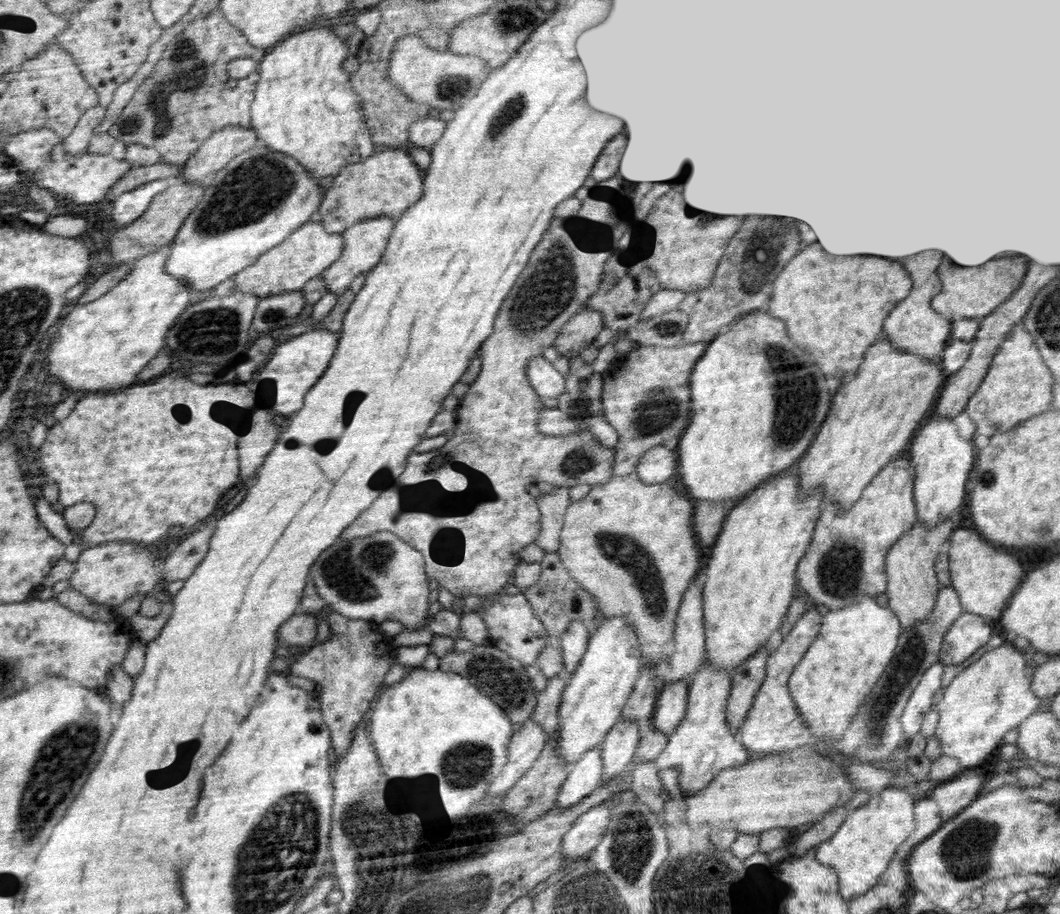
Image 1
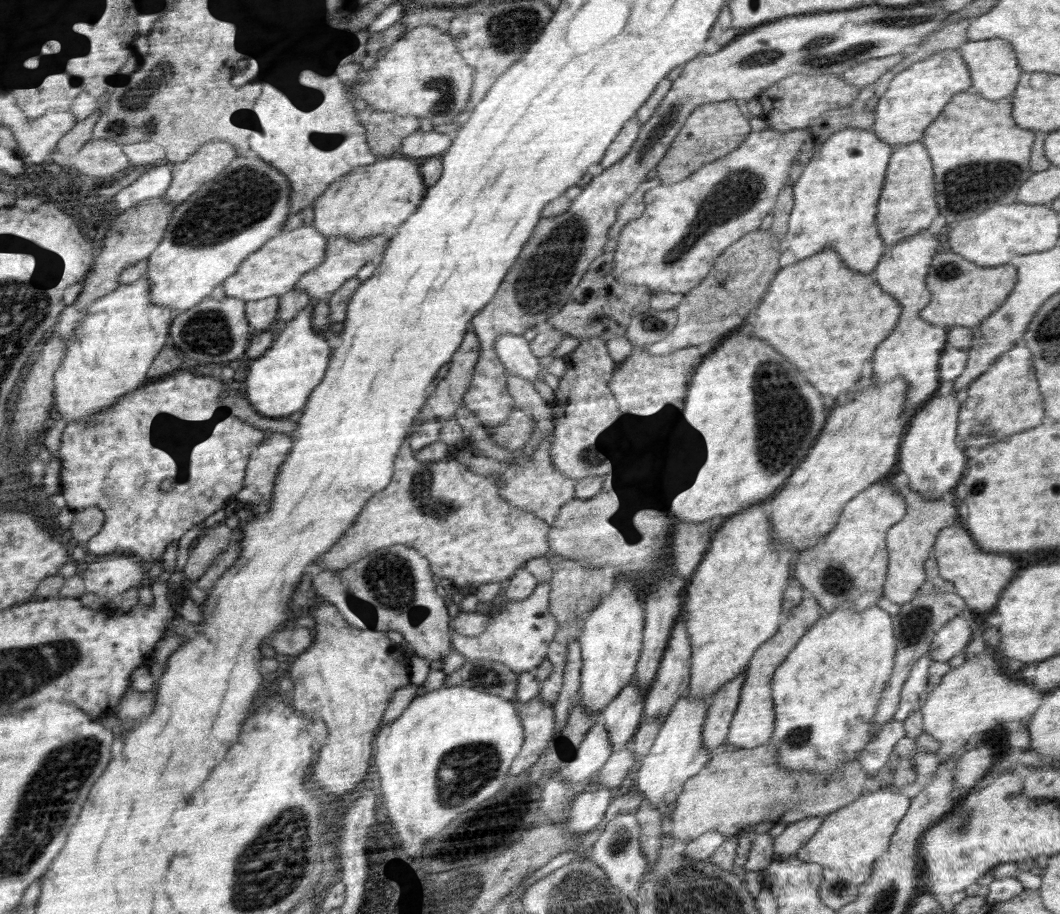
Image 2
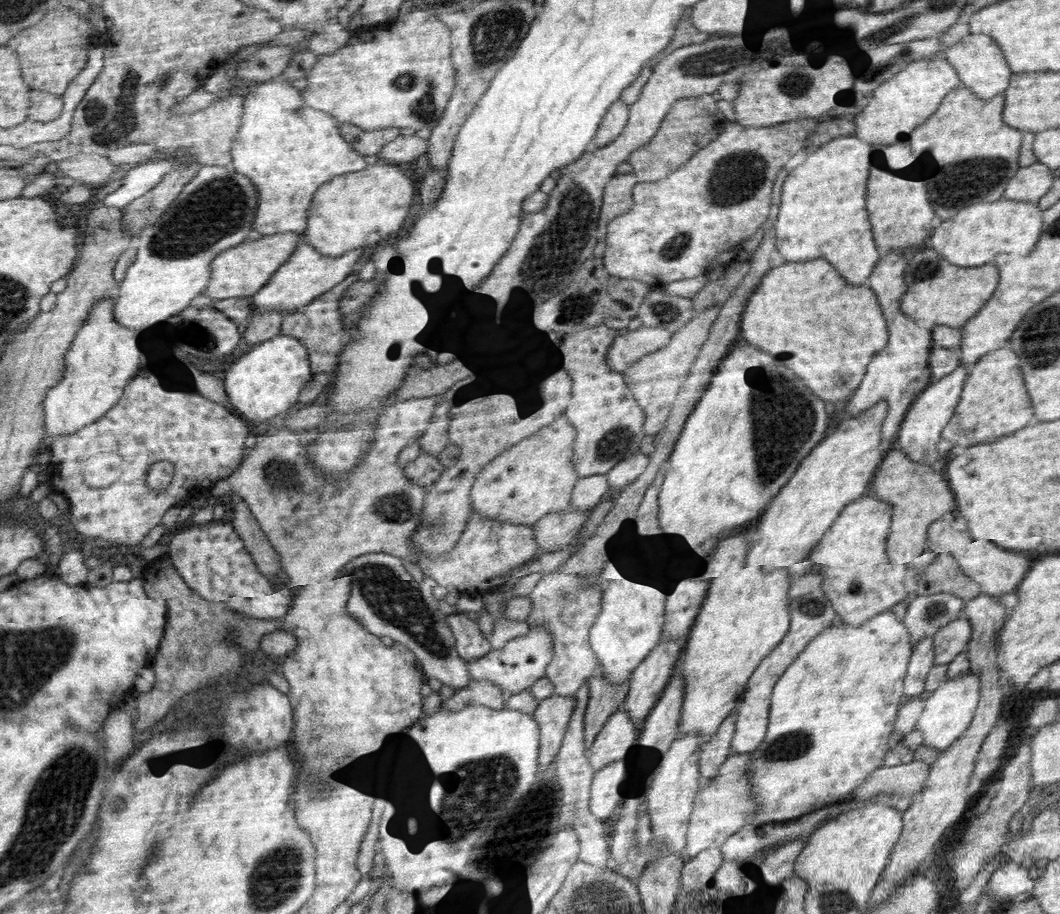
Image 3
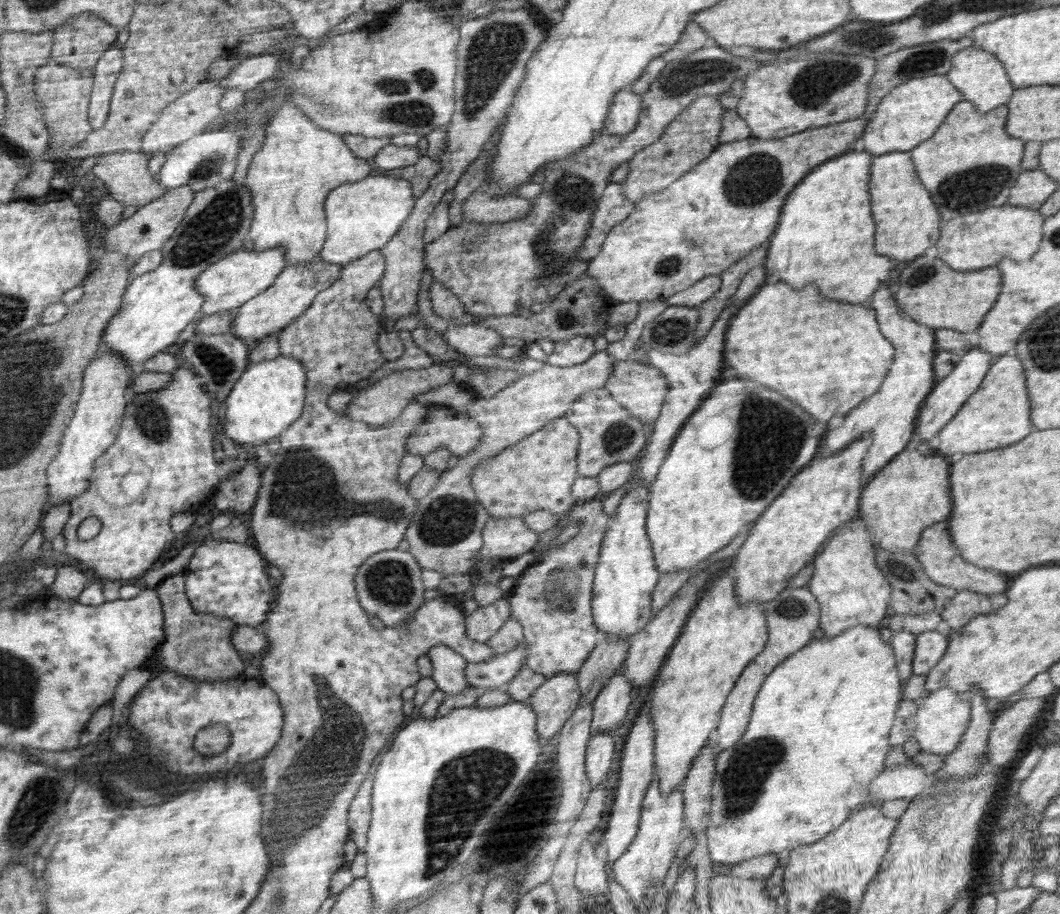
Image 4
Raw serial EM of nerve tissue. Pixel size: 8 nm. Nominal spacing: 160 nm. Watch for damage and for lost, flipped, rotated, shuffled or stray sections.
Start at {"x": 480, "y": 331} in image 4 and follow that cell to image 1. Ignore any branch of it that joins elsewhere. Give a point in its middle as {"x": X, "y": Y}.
{"x": 549, "y": 383}

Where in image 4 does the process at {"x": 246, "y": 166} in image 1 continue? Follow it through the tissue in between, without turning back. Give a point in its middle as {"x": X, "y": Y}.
{"x": 158, "y": 306}

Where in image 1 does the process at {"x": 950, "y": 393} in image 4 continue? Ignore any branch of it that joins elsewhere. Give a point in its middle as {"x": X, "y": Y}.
{"x": 942, "y": 461}

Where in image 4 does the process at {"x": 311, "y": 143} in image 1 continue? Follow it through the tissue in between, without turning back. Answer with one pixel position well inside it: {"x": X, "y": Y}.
{"x": 300, "y": 163}

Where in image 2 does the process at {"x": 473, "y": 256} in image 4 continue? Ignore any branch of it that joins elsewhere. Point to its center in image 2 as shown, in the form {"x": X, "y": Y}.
{"x": 565, "y": 246}

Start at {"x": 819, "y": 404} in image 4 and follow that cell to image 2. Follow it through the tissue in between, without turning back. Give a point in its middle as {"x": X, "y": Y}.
{"x": 828, "y": 320}

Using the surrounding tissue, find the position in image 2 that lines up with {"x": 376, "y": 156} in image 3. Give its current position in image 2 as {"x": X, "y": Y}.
{"x": 383, "y": 157}

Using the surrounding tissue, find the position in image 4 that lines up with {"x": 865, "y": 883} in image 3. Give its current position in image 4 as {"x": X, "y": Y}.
{"x": 867, "y": 876}

